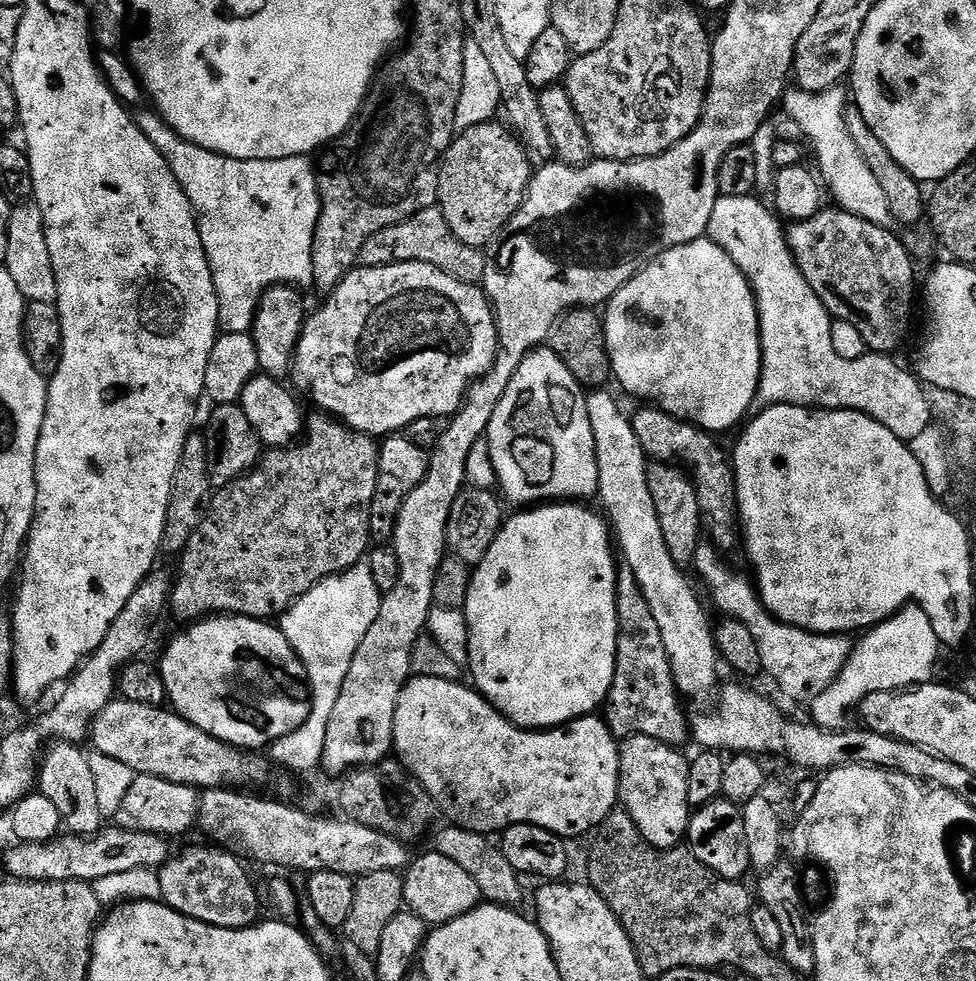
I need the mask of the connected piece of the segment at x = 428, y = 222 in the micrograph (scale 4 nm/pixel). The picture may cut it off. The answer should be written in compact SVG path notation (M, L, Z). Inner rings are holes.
M438 206L422 210L409 220L395 224L393 228L378 230L378 234L370 234L370 238L366 238L366 246L362 246L360 251L359 263L365 268L381 268L387 264L402 262L426 262L430 266L438 266L438 270L462 282L474 285L479 285L486 274L485 253L462 242L462 238L452 233Z

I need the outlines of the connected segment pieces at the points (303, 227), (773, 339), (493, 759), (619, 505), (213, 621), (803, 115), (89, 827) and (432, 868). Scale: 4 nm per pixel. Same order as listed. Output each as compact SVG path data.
M155 111L135 113L136 125L142 130L145 140L149 140L154 148L160 151L161 156L168 160L168 171L174 174L176 183L184 196L190 198L194 219L200 227L200 244L206 250L208 259L208 274L214 278L214 290L216 291L216 314L218 324L224 332L246 332L251 333L252 324L256 321L256 308L264 296L267 288L272 288L276 284L286 284L289 286L306 286L312 284L312 251L314 250L314 230L318 226L320 217L320 181L317 169L313 161L308 156L291 156L285 160L235 160L229 156L220 156L217 152L206 150L197 144L191 144L189 140L184 140L174 129L167 124Z
M720 195L710 213L707 239L713 240L742 270L756 296L756 309L760 315L760 385L756 391L761 405L793 404L799 408L841 408L854 410L882 422L890 434L899 440L910 442L933 423L929 403L924 393L925 385L909 369L894 366L888 354L869 354L862 358L842 358L830 343L830 330L834 317L822 306L818 294L810 290L810 282L802 278L796 260L788 249L786 228L777 213L767 204L756 200L755 195L730 198Z
M416 674L409 679L398 698L398 710L394 714L394 745L395 755L401 764L408 769L410 775L432 795L439 811L449 816L453 825L468 828L470 831L487 834L490 832L503 832L509 824L533 824L550 830L555 836L571 838L571 836L587 837L593 830L599 828L600 823L617 807L620 795L620 744L618 738L608 729L607 719L599 715L581 716L579 720L558 728L547 730L529 730L519 728L517 724L507 720L502 713L488 700L484 699L475 687L469 686L460 680L443 680L437 676Z
M592 390L587 393L587 397L590 426L594 430L594 446L598 454L598 500L604 503L603 515L614 533L622 560L624 555L623 563L634 574L646 598L646 606L650 606L650 614L654 614L654 622L658 622L658 630L662 630L662 646L666 646L677 688L685 697L704 696L712 687L717 687L716 671L722 668L722 661L716 651L713 625L708 625L708 616L691 582L684 577L685 569L676 564L674 558L670 558L670 550L666 550L666 538L662 538L662 526L658 523L658 510L654 510L654 494L650 494L648 485L649 457L642 450L642 442L638 442L638 434L634 434L629 413L620 409L619 402L608 390Z
M221 614L189 623L185 628L188 629L169 642L158 667L166 682L171 707L191 724L236 748L264 750L306 722L312 709L308 675L304 663L275 623L255 620L253 616Z
M837 86L834 88L827 88L825 92L802 92L799 90L788 90L785 91L782 97L782 108L785 108L787 119L793 120L794 122L798 122L798 126L802 126L802 130L804 131L804 140L810 142L812 140L812 144L816 147L816 160L820 163L820 170L818 169L819 175L823 177L825 180L828 179L828 186L826 182L826 188L829 192L832 191L832 196L837 205L843 208L844 211L849 212L850 214L854 214L858 218L862 218L866 222L874 222L874 226L882 226L883 228L892 228L894 221L892 219L892 214L890 212L890 206L886 202L886 194L882 191L882 186L878 186L878 181L874 178L874 174L870 174L870 166L866 166L866 162L862 162L862 154L858 154L858 146L854 146L854 142L850 142L850 130L846 130L846 118L844 115L846 114L846 110L850 106L849 97L846 95L844 97L843 87Z
M53 741L43 753L37 769L37 787L47 803L54 805L57 817L73 836L94 836L105 827L106 819L98 806L93 763L77 744Z
M429 850L425 856L418 855L408 864L404 877L404 902L407 911L418 914L430 926L449 924L459 916L472 912L481 903L482 897L474 879L435 850Z

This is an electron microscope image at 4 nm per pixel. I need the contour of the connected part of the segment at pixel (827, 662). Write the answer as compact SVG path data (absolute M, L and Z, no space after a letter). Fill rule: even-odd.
M701 542L694 561L694 569L700 575L700 580L714 600L717 610L721 612L719 615L742 622L742 626L750 630L762 658L762 669L780 687L782 695L805 702L818 698L847 664L854 647L853 641L844 634L808 632L793 624L780 623L760 601L759 591L754 587L753 581L735 572L723 559L727 560L715 544Z

